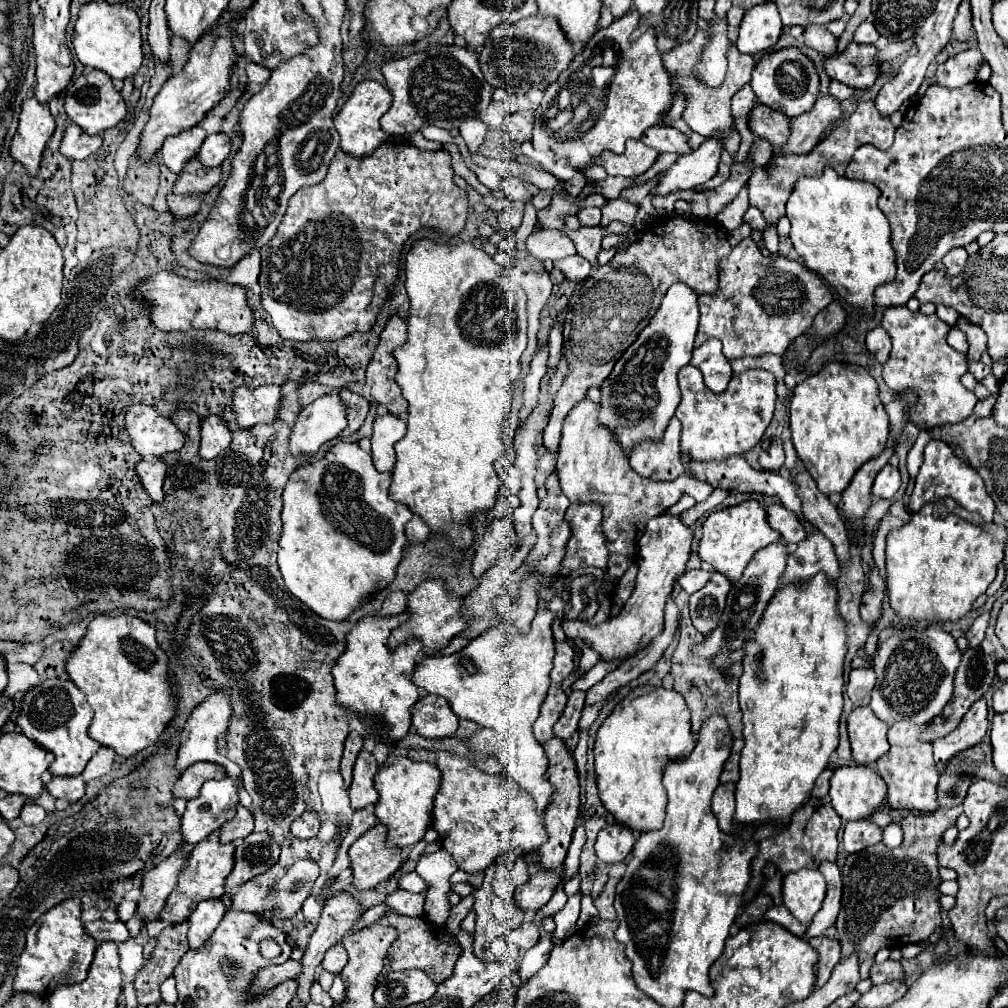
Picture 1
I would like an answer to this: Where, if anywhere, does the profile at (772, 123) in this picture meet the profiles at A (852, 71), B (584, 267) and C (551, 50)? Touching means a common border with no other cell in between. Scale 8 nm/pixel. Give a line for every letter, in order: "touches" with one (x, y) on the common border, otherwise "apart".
A: apart
B: apart
C: apart

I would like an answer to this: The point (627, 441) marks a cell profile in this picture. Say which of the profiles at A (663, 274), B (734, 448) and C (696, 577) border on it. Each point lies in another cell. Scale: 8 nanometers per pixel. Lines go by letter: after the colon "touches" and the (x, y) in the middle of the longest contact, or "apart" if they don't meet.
A: touches (649, 320)
B: touches (679, 386)
C: apart

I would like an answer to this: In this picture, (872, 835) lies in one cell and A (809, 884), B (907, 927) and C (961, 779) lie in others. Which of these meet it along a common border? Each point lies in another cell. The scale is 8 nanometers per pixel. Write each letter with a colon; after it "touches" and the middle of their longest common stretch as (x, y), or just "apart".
A: apart
B: touches (865, 847)
C: apart

